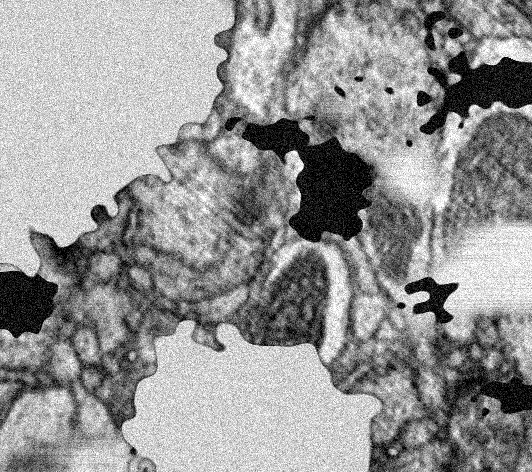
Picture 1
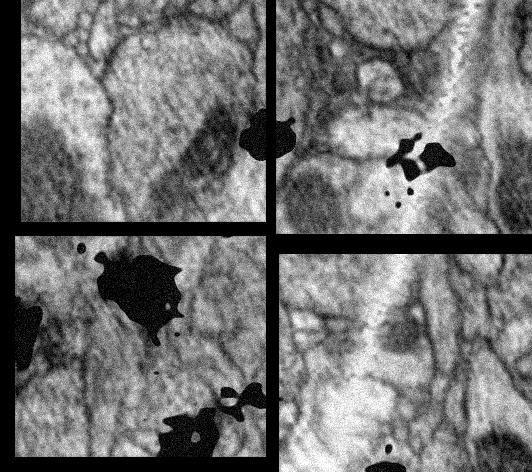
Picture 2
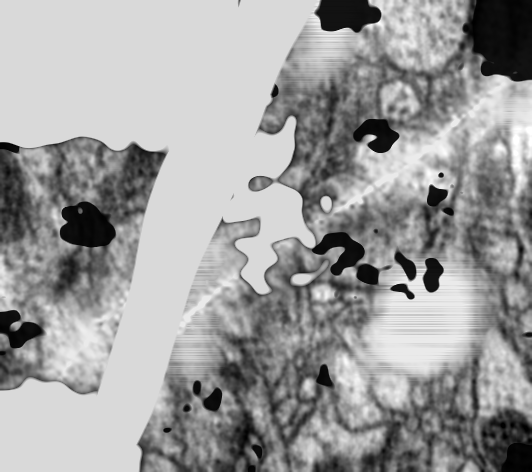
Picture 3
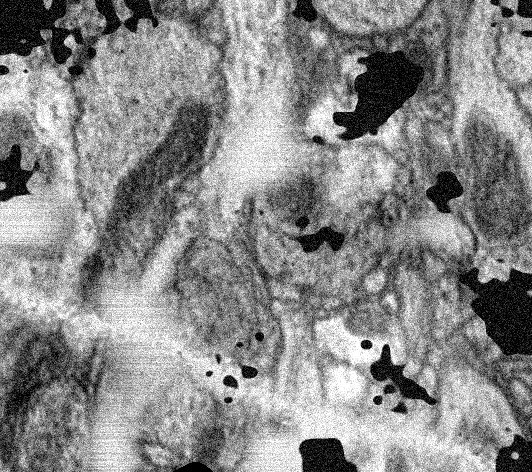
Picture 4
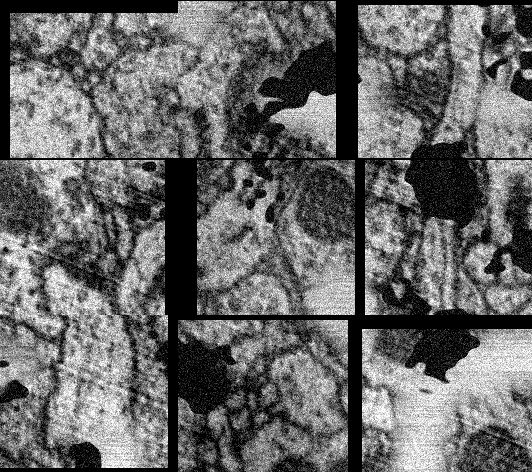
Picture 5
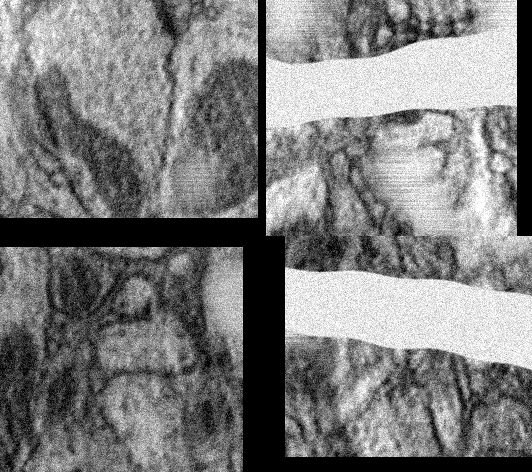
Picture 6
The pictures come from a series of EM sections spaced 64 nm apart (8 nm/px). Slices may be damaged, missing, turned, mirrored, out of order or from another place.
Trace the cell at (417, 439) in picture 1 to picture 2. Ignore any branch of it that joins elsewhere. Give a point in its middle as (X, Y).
(126, 452)

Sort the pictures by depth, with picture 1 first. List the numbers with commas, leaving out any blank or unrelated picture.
1, 6, 4, 2, 3, 5

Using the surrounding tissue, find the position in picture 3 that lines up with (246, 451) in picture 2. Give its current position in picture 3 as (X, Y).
(271, 460)

